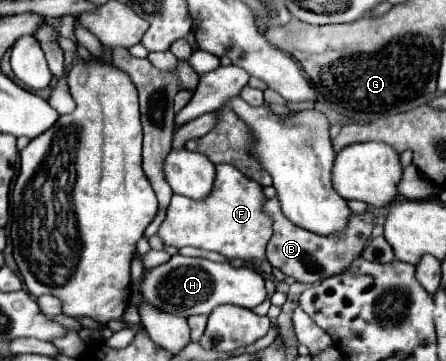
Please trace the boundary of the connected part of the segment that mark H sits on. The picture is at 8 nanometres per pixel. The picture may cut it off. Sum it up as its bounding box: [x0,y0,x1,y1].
[142,254,268,316]

